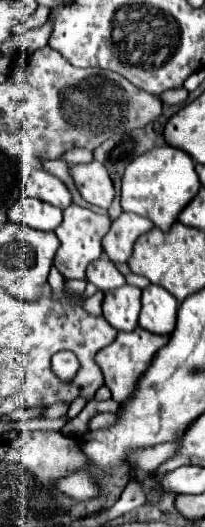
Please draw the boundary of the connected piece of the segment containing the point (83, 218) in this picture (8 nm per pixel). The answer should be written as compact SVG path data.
M69 205L63 211L63 223L55 229L55 233L61 241L61 247L57 249L57 255L55 255L55 267L59 269L59 273L65 279L85 279L87 265L91 261L99 259L103 253L101 239L109 231L109 227L111 227L111 219L107 215L95 213L91 209L85 209L79 205Z

